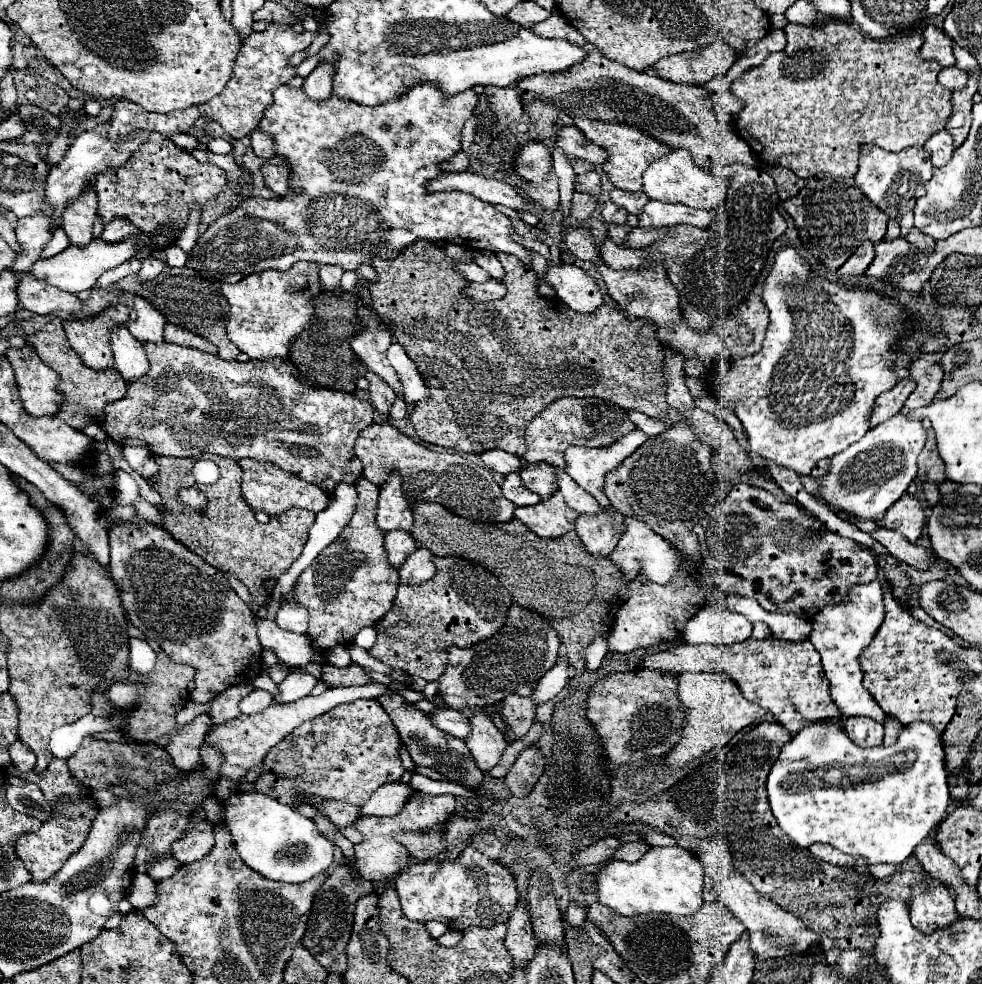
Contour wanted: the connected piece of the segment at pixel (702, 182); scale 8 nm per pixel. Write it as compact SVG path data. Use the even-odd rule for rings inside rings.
M674 150L668 156L662 156L660 160L656 160L644 172L642 190L652 200L662 200L662 196L664 196L664 202L682 202L692 208L718 208L726 200L726 188L728 188L726 180L714 176L712 172L708 172L704 168L698 168L686 150Z

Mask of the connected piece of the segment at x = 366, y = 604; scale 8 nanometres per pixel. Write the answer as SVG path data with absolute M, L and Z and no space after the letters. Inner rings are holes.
M358 478L356 490L358 504L352 520L338 540L324 548L294 584L292 598L308 610L308 638L320 650L340 644L350 646L362 628L374 626L386 616L398 592L398 570L388 564L382 542L384 534L376 526L378 488L366 478Z

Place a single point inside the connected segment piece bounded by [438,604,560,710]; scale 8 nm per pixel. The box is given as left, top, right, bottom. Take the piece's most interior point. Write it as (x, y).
(526, 648)

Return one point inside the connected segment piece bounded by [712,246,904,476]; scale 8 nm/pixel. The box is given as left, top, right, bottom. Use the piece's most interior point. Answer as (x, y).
(805, 396)

